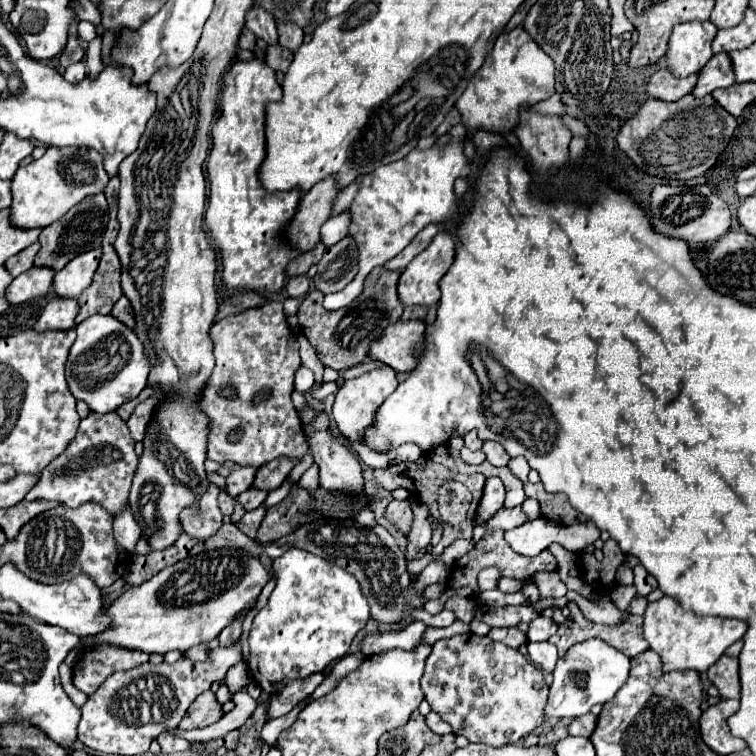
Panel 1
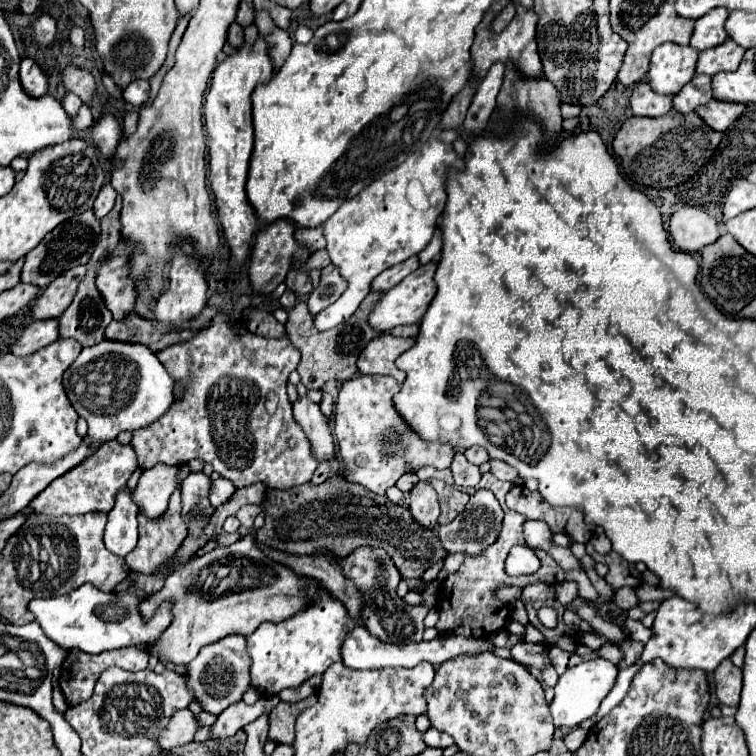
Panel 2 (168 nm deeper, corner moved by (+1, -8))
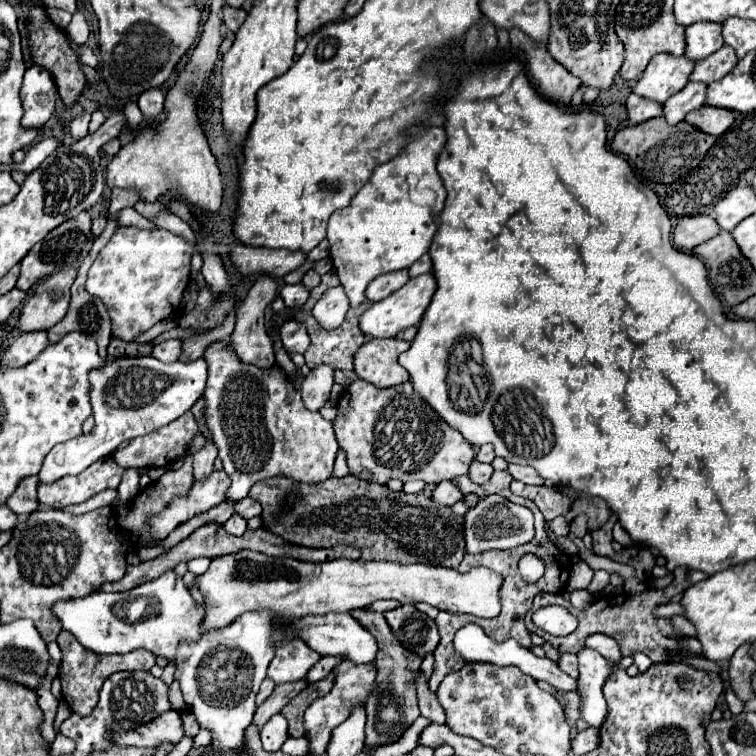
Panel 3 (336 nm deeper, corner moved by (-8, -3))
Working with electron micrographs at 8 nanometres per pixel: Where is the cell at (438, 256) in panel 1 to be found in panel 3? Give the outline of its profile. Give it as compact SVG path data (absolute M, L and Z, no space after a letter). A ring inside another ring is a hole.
M425 272L421 276L415 276L415 278L409 278L409 282L399 288L397 292L393 292L391 296L375 302L359 320L359 328L367 334L367 336L373 336L373 338L391 338L391 336L397 336L401 330L409 328L409 326L419 326L421 318L423 318L423 312L427 310L433 294L437 290L437 280L433 276L433 272Z

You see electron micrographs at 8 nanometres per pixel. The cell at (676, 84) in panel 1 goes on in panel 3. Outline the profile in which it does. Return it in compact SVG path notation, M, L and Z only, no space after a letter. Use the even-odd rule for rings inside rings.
M631 94L627 98L627 112L629 112L629 122L639 124L643 120L663 116L663 104L643 98L643 96L637 96L637 94Z

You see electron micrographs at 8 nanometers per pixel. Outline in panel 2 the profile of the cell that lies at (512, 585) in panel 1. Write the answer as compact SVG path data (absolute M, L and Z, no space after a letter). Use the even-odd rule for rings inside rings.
M536 583L522 591L522 601L548 601L548 599L554 599L554 587L546 583Z

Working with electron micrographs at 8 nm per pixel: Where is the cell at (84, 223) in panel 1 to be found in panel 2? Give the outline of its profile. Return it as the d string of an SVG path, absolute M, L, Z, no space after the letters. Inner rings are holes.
M92 211L80 213L78 217L64 221L62 225L58 225L58 229L54 229L54 233L46 235L46 241L42 241L42 245L36 245L26 255L24 269L22 269L22 283L32 283L32 285L44 289L50 281L54 281L64 271L68 271L76 265L86 265L94 245L98 243L98 237L100 237L100 221L94 217Z

